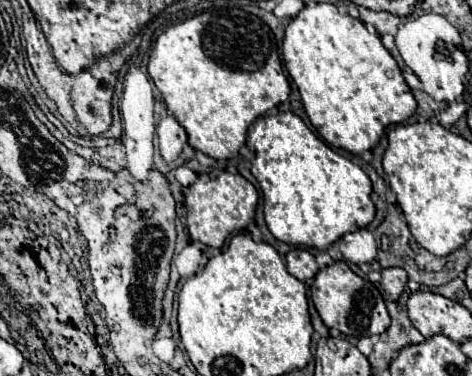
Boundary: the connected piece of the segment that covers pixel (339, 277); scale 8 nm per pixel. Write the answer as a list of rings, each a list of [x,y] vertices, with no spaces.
[[[337,261],[329,267],[323,267],[311,285],[313,305],[329,329],[339,329],[345,337],[361,339],[361,337],[379,337],[389,325],[391,317],[387,313],[385,301],[379,289],[353,273],[345,261]]]

